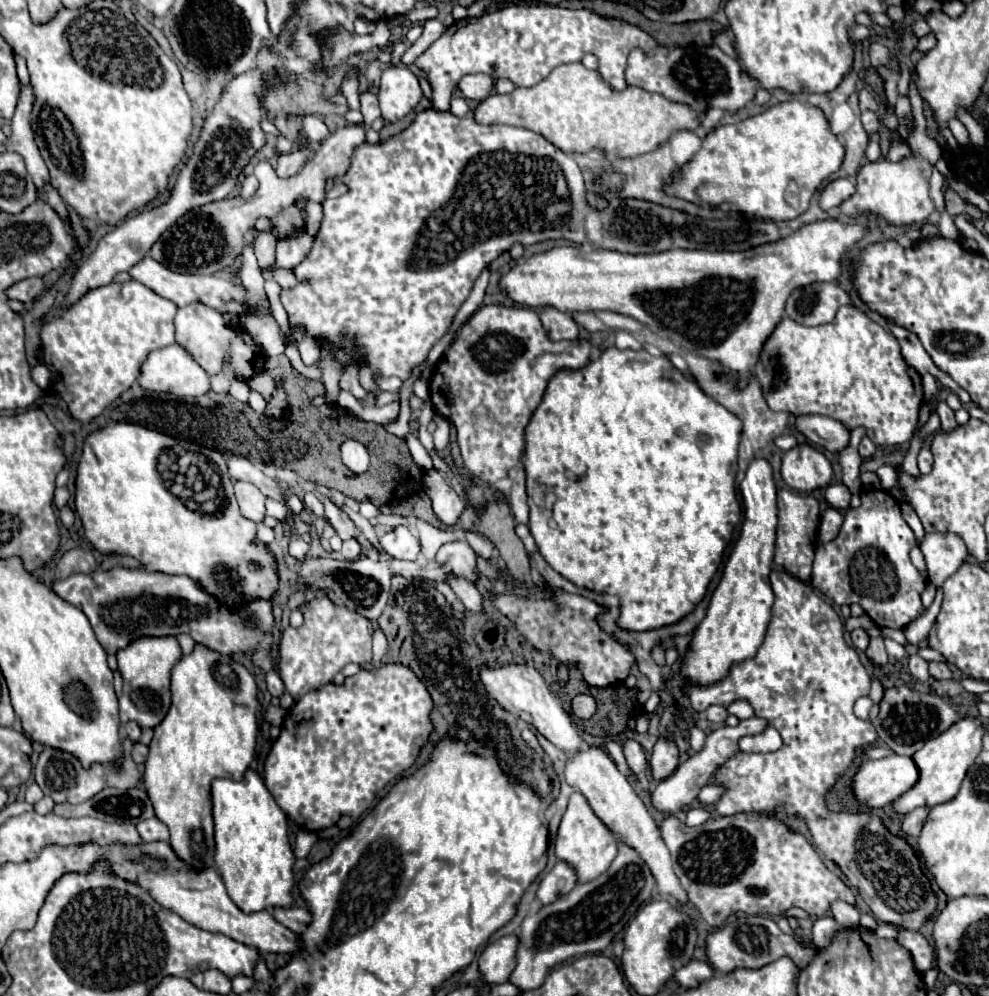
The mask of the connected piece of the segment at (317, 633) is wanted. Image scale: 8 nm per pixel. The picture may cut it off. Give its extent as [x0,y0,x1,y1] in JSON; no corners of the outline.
[278,596,372,702]

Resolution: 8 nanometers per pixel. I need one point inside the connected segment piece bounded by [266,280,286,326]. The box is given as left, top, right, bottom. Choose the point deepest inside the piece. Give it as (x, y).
(273, 290)

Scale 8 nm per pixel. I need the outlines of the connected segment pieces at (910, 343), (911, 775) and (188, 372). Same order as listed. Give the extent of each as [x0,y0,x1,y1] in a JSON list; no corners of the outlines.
[[888,322,971,403],[852,756,918,808],[138,344,210,396]]

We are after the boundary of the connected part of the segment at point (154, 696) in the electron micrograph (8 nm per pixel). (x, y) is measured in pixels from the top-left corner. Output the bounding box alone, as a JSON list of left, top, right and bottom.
[118,638,182,728]

